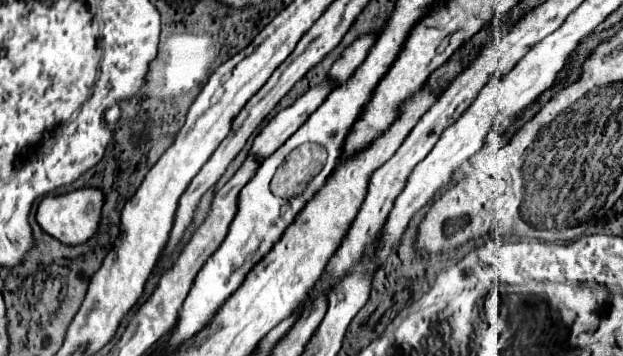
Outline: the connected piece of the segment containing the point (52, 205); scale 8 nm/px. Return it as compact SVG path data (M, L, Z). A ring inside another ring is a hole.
M76 189L60 195L46 195L38 203L36 221L50 237L56 237L64 245L78 245L88 241L96 233L96 225L100 221L100 209L104 203L104 195L98 189Z

